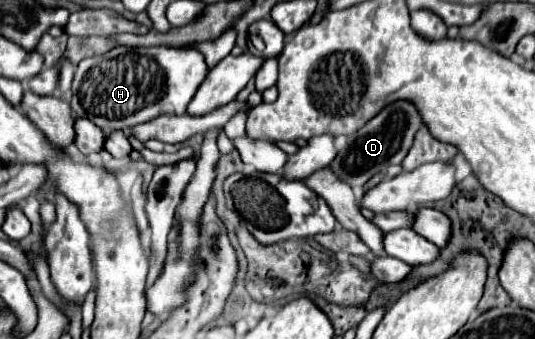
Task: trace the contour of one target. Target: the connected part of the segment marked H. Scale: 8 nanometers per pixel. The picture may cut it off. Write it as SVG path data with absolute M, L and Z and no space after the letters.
M116 46L102 56L92 56L78 64L72 82L70 108L76 116L86 116L104 132L128 130L162 114L182 116L206 72L204 56L196 48Z

